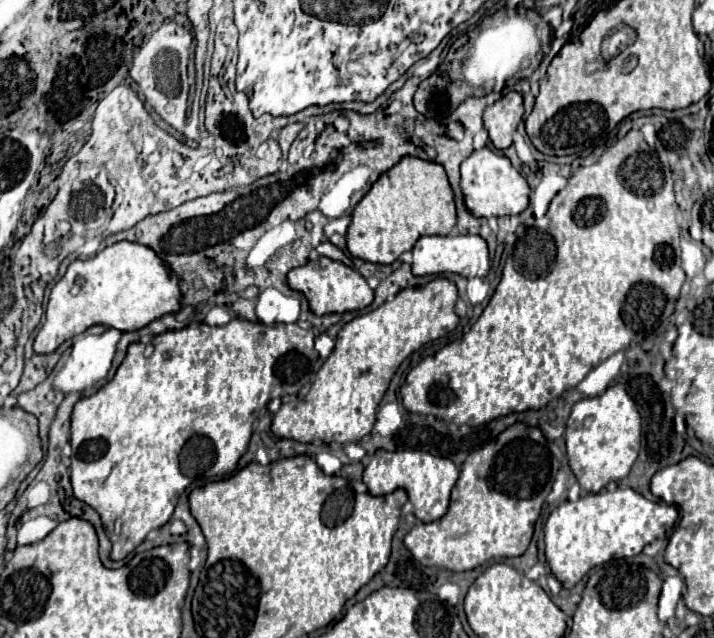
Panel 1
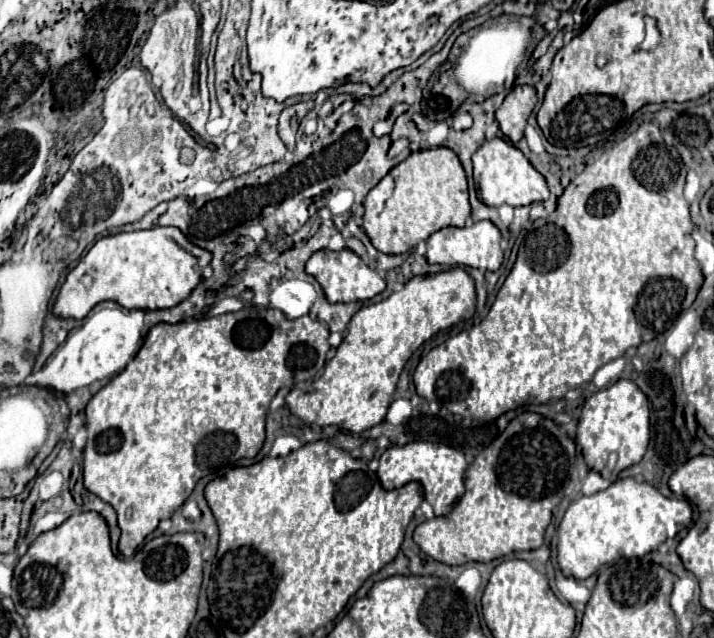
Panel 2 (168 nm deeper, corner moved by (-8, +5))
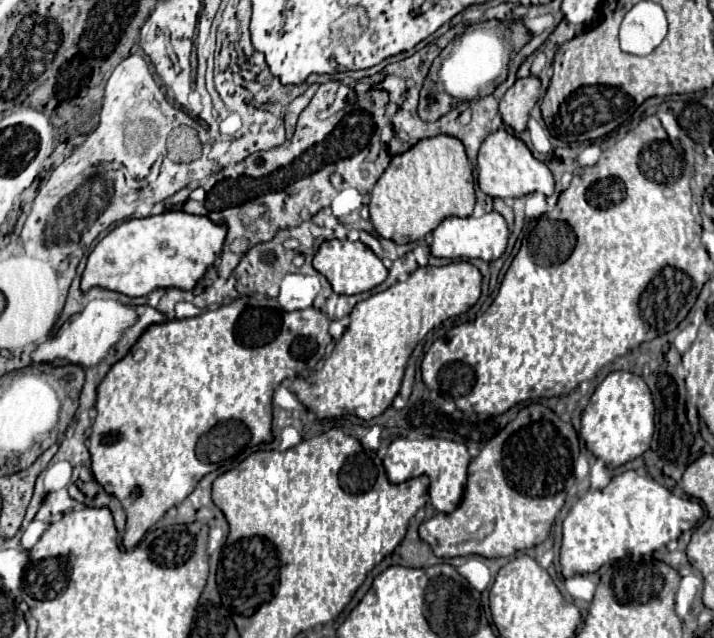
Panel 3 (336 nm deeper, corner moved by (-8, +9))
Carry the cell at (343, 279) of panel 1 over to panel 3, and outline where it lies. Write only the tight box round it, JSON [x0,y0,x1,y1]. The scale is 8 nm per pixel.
[313,239,387,295]

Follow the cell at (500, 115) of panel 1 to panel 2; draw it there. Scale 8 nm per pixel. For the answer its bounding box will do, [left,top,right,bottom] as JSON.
[495,85,537,143]

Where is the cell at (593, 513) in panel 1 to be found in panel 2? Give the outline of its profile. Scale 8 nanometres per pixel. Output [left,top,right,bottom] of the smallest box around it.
[557,477,693,579]

